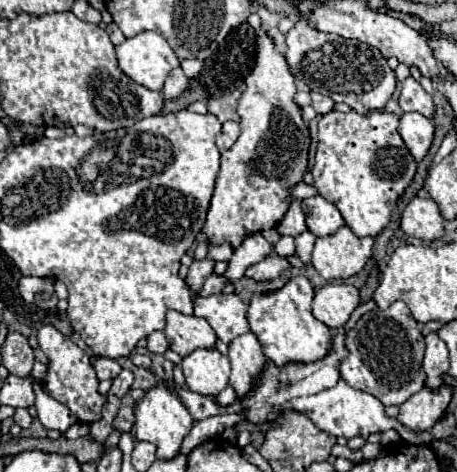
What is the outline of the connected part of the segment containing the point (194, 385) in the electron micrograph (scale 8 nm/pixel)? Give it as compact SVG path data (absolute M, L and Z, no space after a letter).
M196 349L180 363L186 387L194 393L216 397L230 381L230 361L216 349Z

